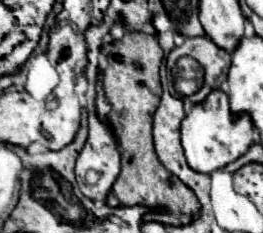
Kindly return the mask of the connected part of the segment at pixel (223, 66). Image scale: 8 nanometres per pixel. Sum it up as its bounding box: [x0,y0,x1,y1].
[168,38,230,104]

